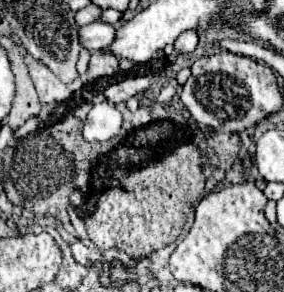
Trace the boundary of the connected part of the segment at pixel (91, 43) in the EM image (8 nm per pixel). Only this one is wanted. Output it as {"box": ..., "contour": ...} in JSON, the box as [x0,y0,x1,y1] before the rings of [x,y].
{"box":[78,21,114,51],"contour":[[[102,21],[88,23],[78,29],[80,45],[88,51],[104,51],[112,41],[114,41],[114,27]]]}

